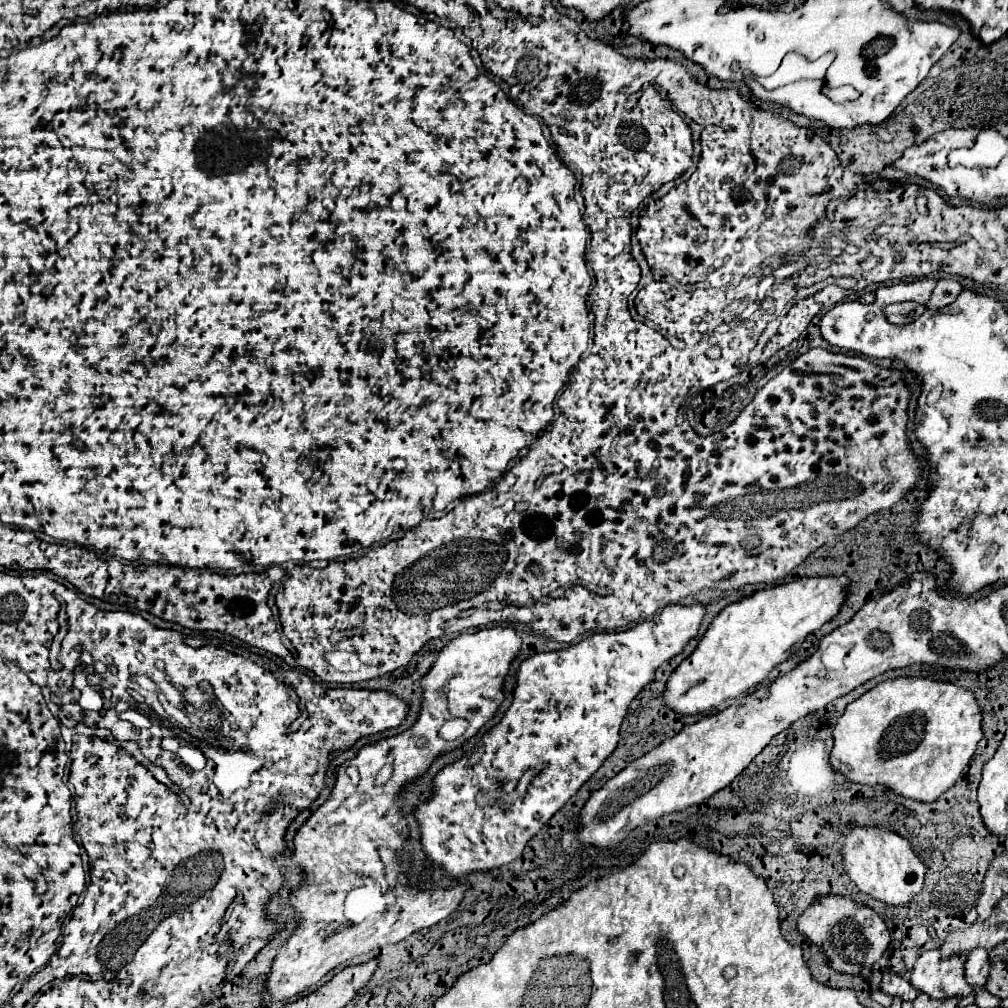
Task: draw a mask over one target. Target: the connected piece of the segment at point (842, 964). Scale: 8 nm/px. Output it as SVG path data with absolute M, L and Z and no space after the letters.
M834 894L818 898L810 908L804 910L804 914L798 918L798 932L806 940L822 948L830 968L842 974L856 974L862 978L870 976L872 966L884 956L890 944L890 932L886 924L872 908Z

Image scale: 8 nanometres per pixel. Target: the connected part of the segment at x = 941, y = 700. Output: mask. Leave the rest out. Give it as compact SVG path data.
M894 678L876 684L872 690L850 702L834 726L834 748L830 764L848 782L860 786L884 786L898 796L918 802L934 802L956 784L968 766L976 744L982 740L982 716L974 694L932 678Z

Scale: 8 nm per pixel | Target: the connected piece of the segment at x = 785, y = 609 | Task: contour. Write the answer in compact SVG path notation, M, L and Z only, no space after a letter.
M826 576L826 578L798 578L784 586L774 586L768 590L758 590L740 602L726 606L710 624L706 634L702 636L696 650L670 674L668 686L662 694L664 704L684 716L702 714L718 708L726 700L740 698L748 690L760 686L774 666L786 662L806 640L808 634L816 632L824 622L834 618L840 604L844 602L844 594L848 588L846 576Z

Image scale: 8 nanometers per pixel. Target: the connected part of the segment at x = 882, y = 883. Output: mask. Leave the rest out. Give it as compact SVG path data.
M848 824L842 838L844 866L860 892L880 900L888 906L910 906L916 894L924 888L926 866L912 852L910 842L884 826L856 826Z

